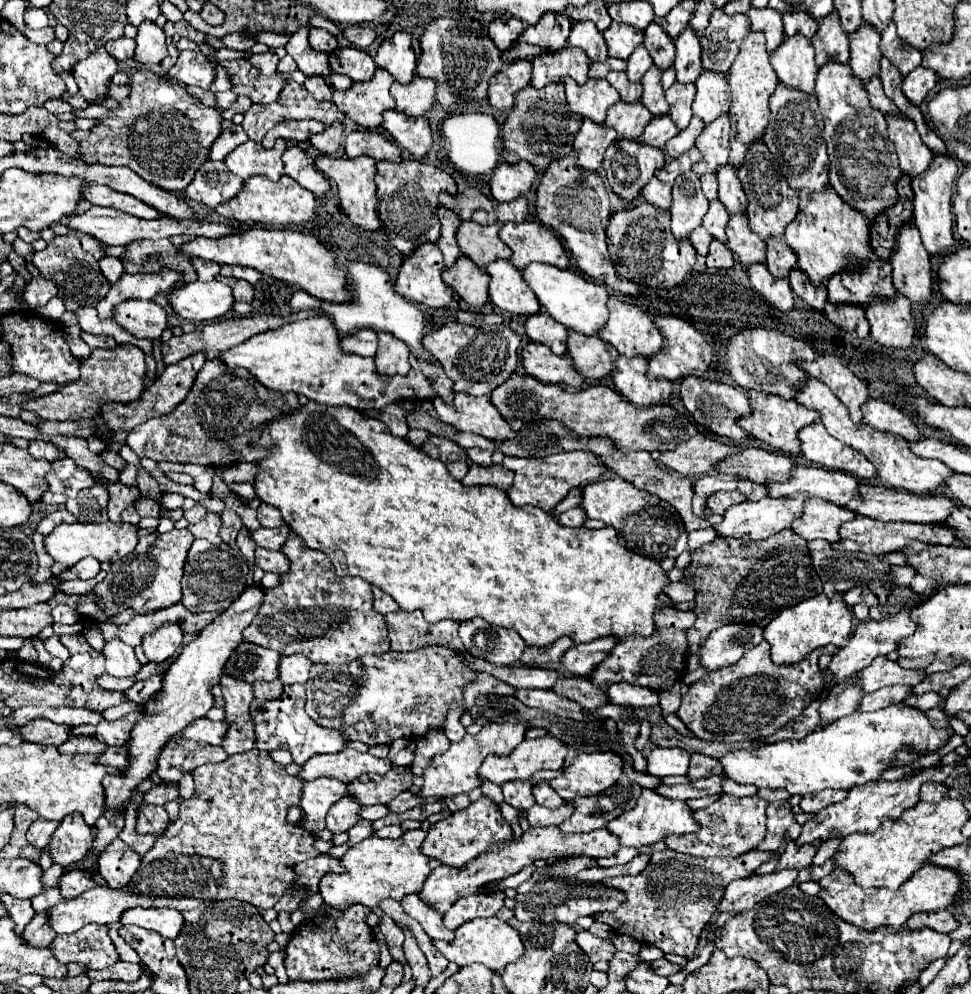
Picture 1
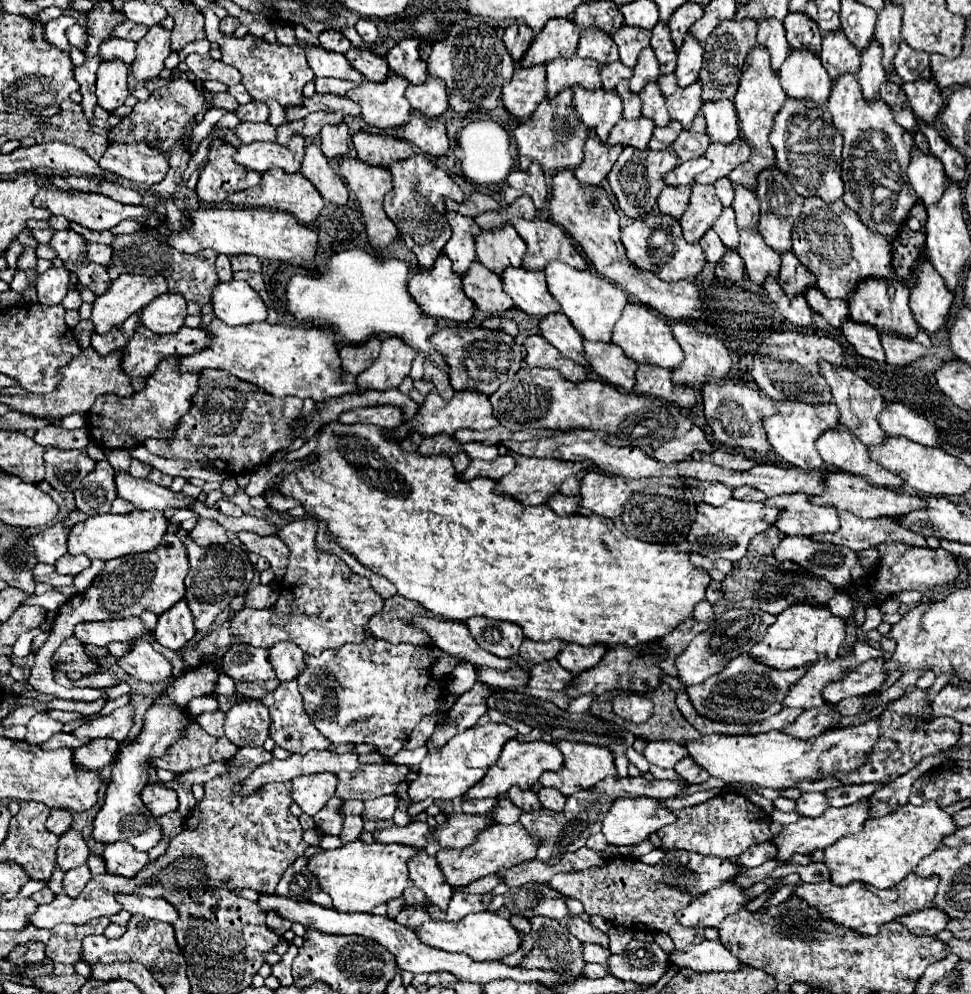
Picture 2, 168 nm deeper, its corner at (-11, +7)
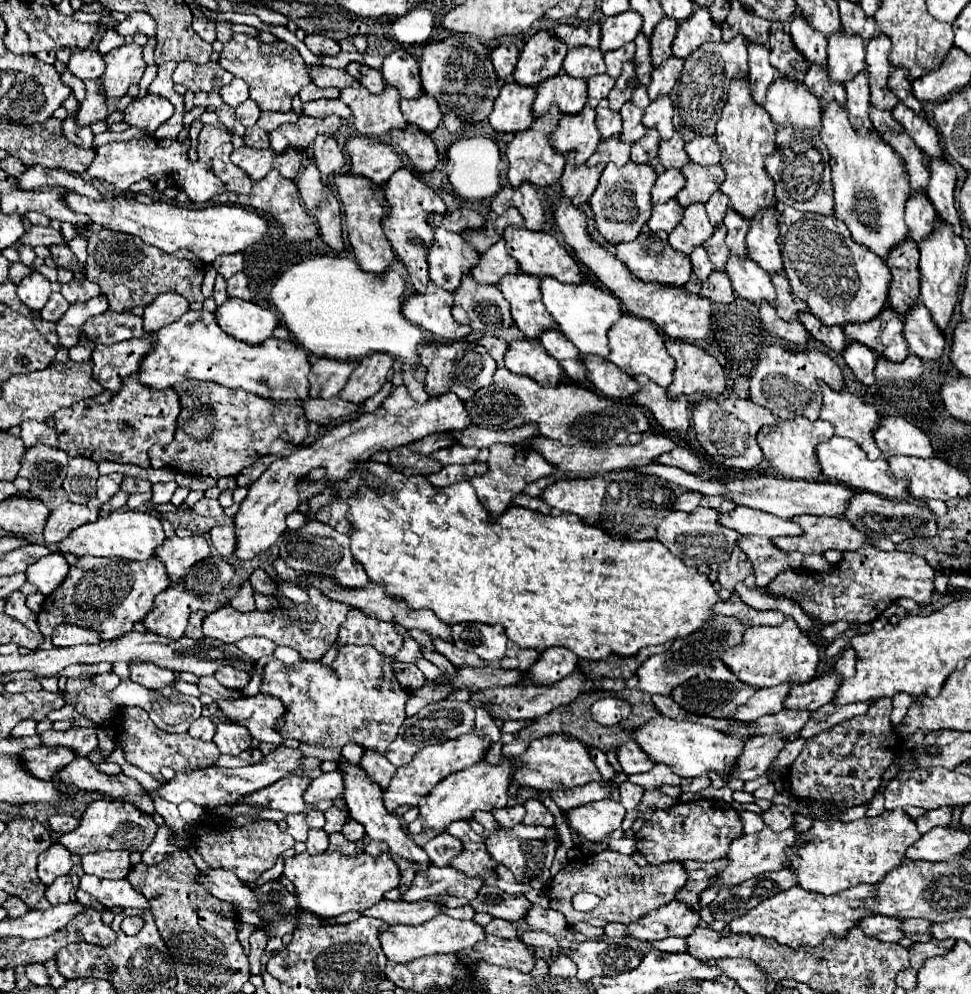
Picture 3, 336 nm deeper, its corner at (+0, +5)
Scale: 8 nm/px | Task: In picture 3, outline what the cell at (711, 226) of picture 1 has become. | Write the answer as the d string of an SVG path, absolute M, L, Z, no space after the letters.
M719 226L713 234L713 238L705 244L705 250L709 254L709 260L713 262L715 270L725 270L725 262L729 260L729 248L725 244L725 226Z

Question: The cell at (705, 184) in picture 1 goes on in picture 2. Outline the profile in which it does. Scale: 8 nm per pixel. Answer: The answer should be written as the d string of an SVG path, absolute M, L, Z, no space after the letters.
M724 176L722 180L716 180L714 188L716 188L716 194L718 194L720 202L722 202L724 206L730 206L732 200L734 200L734 188L732 188L732 182Z

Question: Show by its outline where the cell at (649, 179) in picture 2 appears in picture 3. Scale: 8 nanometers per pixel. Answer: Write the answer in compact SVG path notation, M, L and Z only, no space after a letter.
M627 162L625 166L617 168L607 164L599 188L593 192L589 206L591 206L591 218L595 220L595 228L599 234L605 238L607 244L621 244L621 242L631 242L639 236L643 224L649 220L651 214L651 188L655 184L655 170L649 164L635 164Z

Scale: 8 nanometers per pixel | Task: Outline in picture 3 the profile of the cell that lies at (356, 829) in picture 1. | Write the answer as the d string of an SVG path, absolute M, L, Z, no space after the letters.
M321 828L309 830L309 838L307 838L307 852L309 854L323 854L329 846L329 834L323 832Z

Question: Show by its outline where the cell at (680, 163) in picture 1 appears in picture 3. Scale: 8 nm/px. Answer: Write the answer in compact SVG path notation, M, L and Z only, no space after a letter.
M665 170L653 184L651 188L651 202L653 204L663 204L669 202L671 198L677 196L677 192L685 186L685 178L681 170Z

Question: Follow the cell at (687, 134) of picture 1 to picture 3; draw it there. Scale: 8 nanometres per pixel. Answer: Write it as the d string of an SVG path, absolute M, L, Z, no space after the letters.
M675 134L673 138L663 140L659 144L659 160L663 168L677 168L677 170L681 170L689 162L681 134Z

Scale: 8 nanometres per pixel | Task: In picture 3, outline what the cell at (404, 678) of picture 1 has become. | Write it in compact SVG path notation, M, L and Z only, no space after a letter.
M343 646L343 648L339 650L337 660L335 660L333 664L327 664L327 666L323 666L323 664L319 664L319 662L307 662L307 660L305 660L305 662L297 662L297 664L293 664L293 666L285 666L281 660L271 658L271 660L265 664L265 668L263 668L259 692L261 692L261 694L267 694L267 696L271 694L271 696L275 696L275 698L279 698L279 700L283 702L285 714L281 716L281 722L277 722L277 730L281 730L281 734L285 734L285 738L293 738L293 740L307 742L307 744L311 744L311 746L323 746L323 748L329 748L329 746L339 746L339 748L341 748L341 746L347 744L349 738L351 738L351 740L355 740L357 744L361 744L363 748L375 748L375 750L379 750L381 754L385 754L387 746L393 742L393 738L397 738L397 730L399 730L401 722L405 720L405 702L407 702L407 690L395 680L395 674L393 674L391 664L393 664L393 660L387 658L387 656L383 656L383 654L379 654L373 646Z

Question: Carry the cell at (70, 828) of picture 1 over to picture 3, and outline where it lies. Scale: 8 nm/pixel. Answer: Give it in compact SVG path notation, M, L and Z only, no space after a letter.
M51 844L51 848L47 848L41 856L39 856L39 864L37 864L37 876L45 886L51 886L51 882L59 876L69 874L73 862L71 862L71 854L69 850L65 850L61 844Z

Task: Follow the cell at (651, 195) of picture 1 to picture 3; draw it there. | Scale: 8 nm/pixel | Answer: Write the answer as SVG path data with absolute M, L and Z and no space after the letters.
M673 198L665 204L653 204L653 214L651 214L651 220L647 222L649 230L651 232L671 232L683 218L683 208L679 206L679 202Z

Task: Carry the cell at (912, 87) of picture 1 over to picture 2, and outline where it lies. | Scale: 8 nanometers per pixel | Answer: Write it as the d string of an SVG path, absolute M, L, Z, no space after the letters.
M928 78L928 80L906 82L902 90L906 92L916 118L932 124L938 110L942 108L942 96L940 96L940 88L936 88L936 80Z

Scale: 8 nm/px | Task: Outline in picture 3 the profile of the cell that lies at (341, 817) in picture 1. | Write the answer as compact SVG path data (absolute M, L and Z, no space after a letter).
M289 814L285 822L287 822L287 834L291 834L295 842L305 842L309 832L309 828L305 826L305 814Z

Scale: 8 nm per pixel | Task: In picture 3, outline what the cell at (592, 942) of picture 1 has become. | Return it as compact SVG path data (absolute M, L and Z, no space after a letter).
M529 906L525 914L525 922L535 928L535 930L545 930L549 934L565 934L567 932L567 922L561 912L543 908L543 906Z

